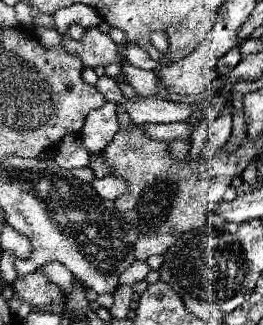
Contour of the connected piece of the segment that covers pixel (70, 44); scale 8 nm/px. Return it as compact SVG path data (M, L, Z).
M88 28L82 36L82 40L74 40L68 34L62 34L62 46L66 50L72 50L80 54L84 66L106 66L112 62L124 62L124 58L118 56L118 46L110 40L108 34L100 32L98 28Z

